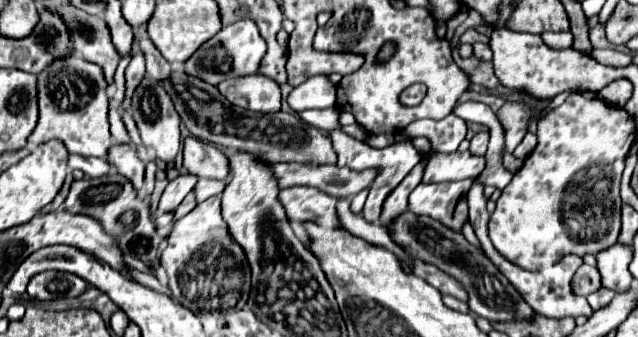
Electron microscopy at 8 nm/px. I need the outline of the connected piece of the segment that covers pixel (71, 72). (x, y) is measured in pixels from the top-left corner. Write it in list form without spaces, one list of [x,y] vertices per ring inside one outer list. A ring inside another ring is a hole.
[[[70,53],[64,61],[54,61],[54,65],[46,69],[46,73],[38,75],[38,101],[40,119],[34,133],[28,137],[28,143],[40,145],[58,139],[70,153],[78,153],[82,157],[106,157],[106,151],[112,145],[112,135],[108,125],[106,79],[98,65],[84,61],[74,53]],[[54,101],[70,101],[70,121],[68,113],[64,115],[60,103]]]

